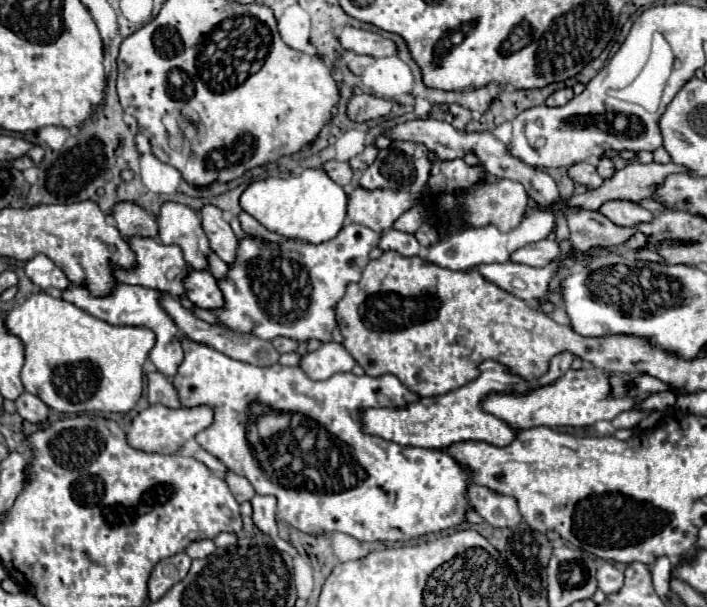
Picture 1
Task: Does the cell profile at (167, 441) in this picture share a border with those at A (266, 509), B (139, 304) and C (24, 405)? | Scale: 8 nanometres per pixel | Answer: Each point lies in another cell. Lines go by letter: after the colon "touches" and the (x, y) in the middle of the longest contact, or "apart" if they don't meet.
A: apart
B: apart
C: apart

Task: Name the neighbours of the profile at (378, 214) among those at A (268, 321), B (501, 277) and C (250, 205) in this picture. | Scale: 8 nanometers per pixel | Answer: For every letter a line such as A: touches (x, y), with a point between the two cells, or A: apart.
A: touches (366, 226)
B: apart
C: touches (347, 204)

